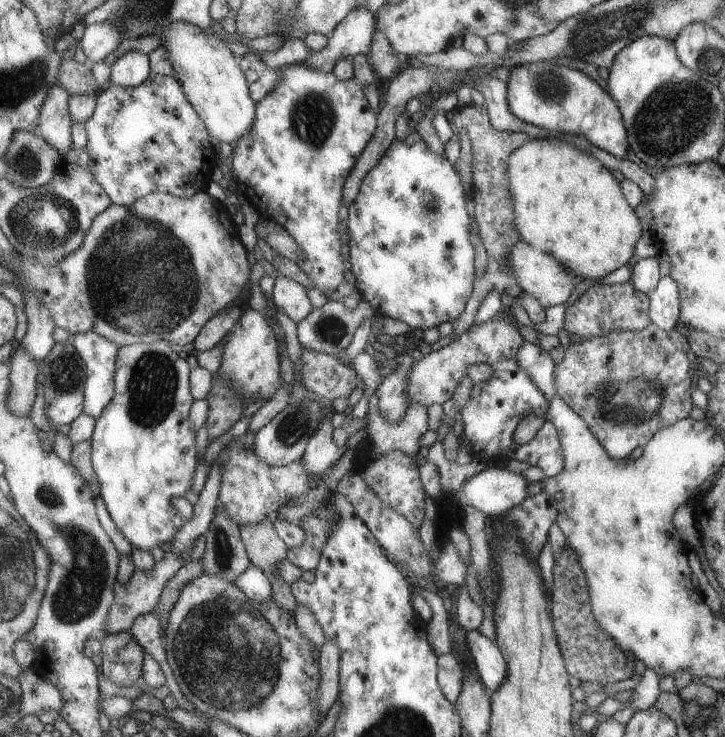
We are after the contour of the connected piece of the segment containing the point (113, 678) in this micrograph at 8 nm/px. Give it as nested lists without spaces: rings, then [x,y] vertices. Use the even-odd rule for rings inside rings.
[[[128,631],[109,634],[100,644],[98,664],[106,680],[117,687],[140,683],[142,657],[145,653]]]

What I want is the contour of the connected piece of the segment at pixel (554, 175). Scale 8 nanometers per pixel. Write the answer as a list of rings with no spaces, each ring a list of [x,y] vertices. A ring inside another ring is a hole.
[[[550,135],[529,139],[509,154],[506,164],[506,176],[514,202],[515,224],[519,226],[520,241],[527,242],[534,249],[546,251],[580,280],[600,280],[619,267],[627,265],[627,260],[633,254],[633,244],[641,236],[639,220],[626,198],[623,198],[619,182],[598,159],[580,151],[557,135]]]

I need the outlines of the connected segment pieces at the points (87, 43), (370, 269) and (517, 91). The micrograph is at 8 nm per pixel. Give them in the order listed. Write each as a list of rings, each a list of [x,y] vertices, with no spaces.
[[[109,22],[85,25],[78,43],[81,44],[86,63],[88,65],[96,63],[98,60],[103,60],[120,44],[119,26],[117,24],[111,26]]]
[[[413,129],[403,140],[394,139],[383,152],[380,162],[365,174],[355,201],[346,209],[345,229],[350,233],[349,264],[355,277],[360,299],[374,308],[376,314],[402,321],[410,328],[424,331],[452,322],[464,310],[473,294],[476,271],[474,244],[469,239],[469,218],[465,210],[459,178],[444,156],[431,153]]]
[[[534,61],[515,66],[504,77],[508,112],[519,121],[555,134],[583,136],[591,145],[626,159],[629,153],[627,134],[617,104],[591,78],[551,61]]]

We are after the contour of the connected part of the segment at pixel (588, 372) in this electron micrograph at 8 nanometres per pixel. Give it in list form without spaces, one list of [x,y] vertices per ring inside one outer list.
[[[652,323],[639,331],[612,331],[589,339],[582,336],[581,342],[569,345],[554,369],[556,394],[581,416],[607,455],[615,459],[628,457],[635,447],[646,445],[661,428],[689,417],[689,394],[693,384],[694,378],[689,378],[687,356],[683,352],[675,354],[673,342]]]

